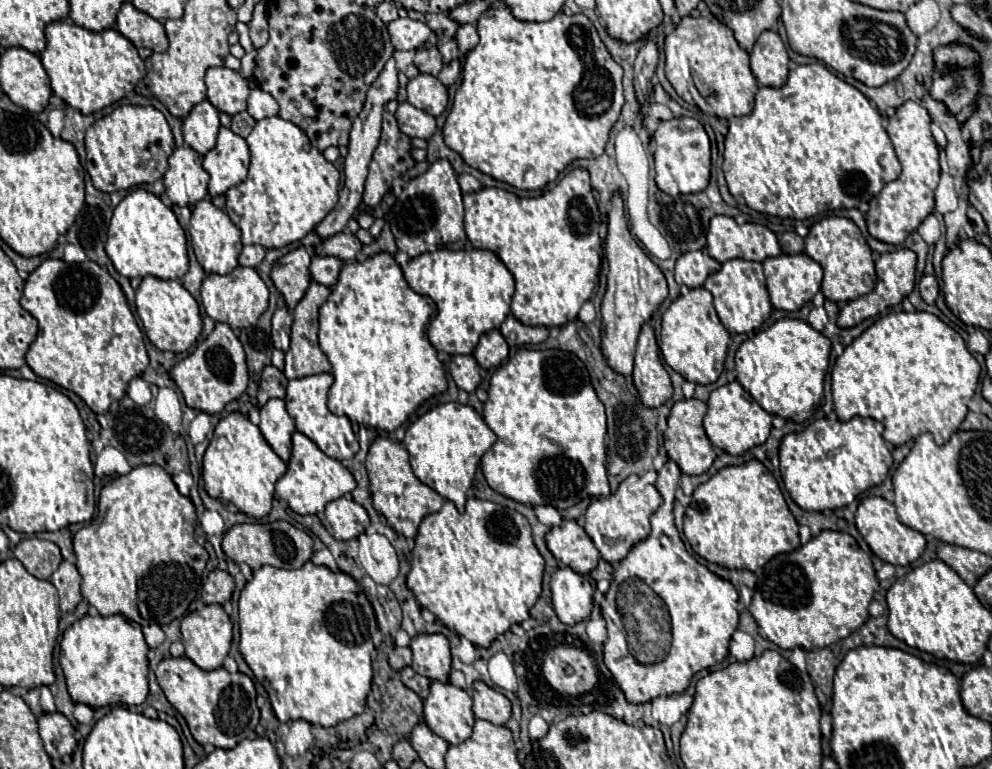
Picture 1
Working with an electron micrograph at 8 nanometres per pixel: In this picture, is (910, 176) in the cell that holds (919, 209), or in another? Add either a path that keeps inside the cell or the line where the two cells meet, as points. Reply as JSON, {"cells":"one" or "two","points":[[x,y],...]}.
{"cells":"one","points":[[917,179]]}

